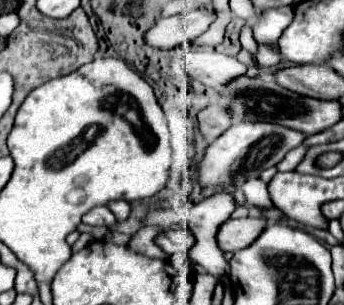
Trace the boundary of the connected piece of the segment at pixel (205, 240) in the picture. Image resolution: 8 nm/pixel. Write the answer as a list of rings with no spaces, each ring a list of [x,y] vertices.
[[[222,190],[222,192],[216,192],[212,194],[210,198],[202,200],[200,204],[194,204],[194,206],[188,206],[188,208],[166,208],[166,210],[152,210],[148,216],[146,216],[146,224],[148,226],[162,226],[162,228],[192,228],[194,236],[196,236],[196,244],[192,248],[192,262],[194,264],[200,264],[202,268],[206,268],[212,276],[216,278],[224,278],[230,274],[230,264],[226,262],[224,258],[224,252],[220,250],[218,242],[216,242],[216,234],[218,234],[218,228],[230,218],[230,214],[236,210],[236,204],[234,204],[234,198],[228,190]]]

